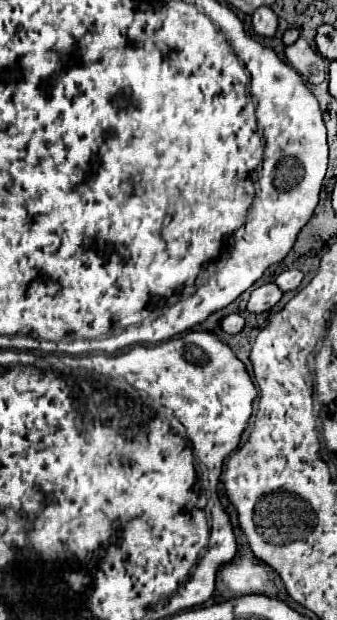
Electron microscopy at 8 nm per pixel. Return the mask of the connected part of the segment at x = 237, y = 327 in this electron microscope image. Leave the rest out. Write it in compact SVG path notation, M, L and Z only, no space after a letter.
M228 315L224 321L222 321L222 329L226 333L240 333L244 327L244 317L240 315Z

